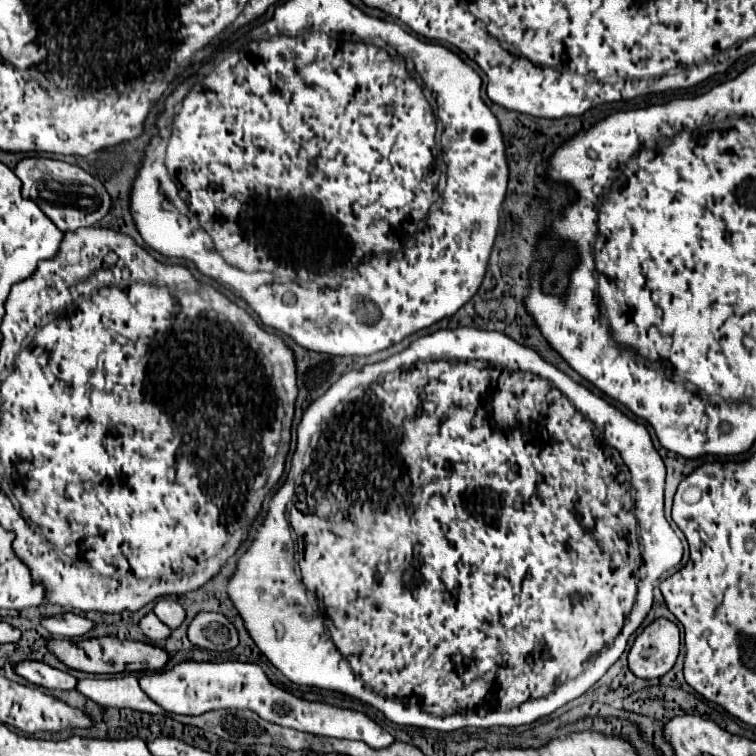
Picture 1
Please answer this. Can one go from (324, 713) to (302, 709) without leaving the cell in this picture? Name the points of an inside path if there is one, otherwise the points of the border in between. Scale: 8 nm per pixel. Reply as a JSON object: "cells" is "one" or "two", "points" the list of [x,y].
{"cells":"one","points":[[313,709]]}

